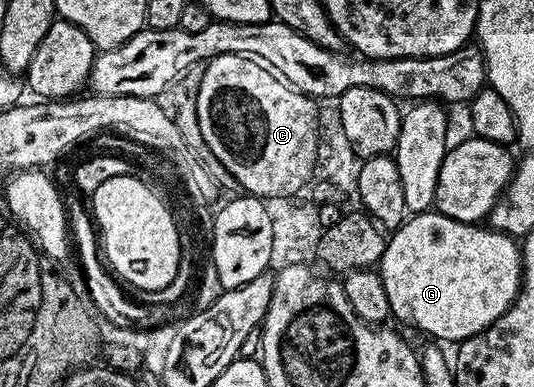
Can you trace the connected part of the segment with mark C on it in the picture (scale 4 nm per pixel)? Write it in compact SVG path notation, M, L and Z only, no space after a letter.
M219 55L204 69L205 74L199 78L197 122L212 160L223 163L226 174L233 176L246 194L262 199L297 195L317 168L318 102L285 84L276 73L252 57Z

